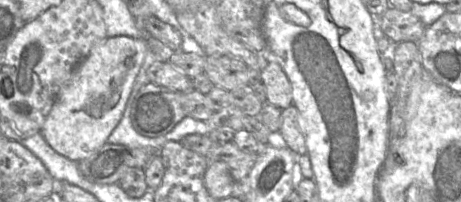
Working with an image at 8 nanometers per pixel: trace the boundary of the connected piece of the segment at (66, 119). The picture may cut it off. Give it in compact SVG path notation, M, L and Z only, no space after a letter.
M107 37L96 43L61 86L41 131L46 142L56 152L75 162L107 143L123 116L146 57L150 57L150 50L143 37Z

